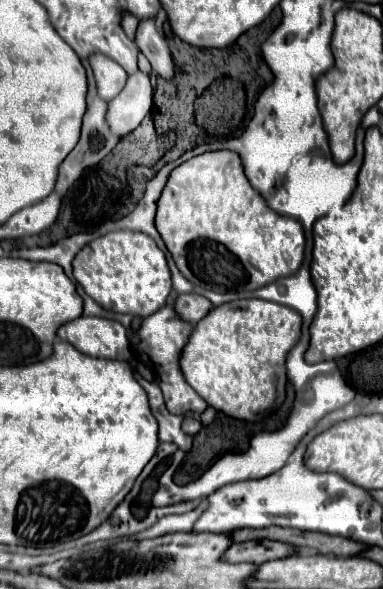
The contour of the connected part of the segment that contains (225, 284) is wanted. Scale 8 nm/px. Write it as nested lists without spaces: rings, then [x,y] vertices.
[[[216,150],[190,158],[172,170],[168,184],[158,200],[156,228],[166,242],[180,272],[198,288],[214,292],[254,292],[276,278],[292,276],[302,260],[306,238],[302,224],[294,218],[280,216],[268,208],[260,192],[250,186],[242,160],[232,150]]]

